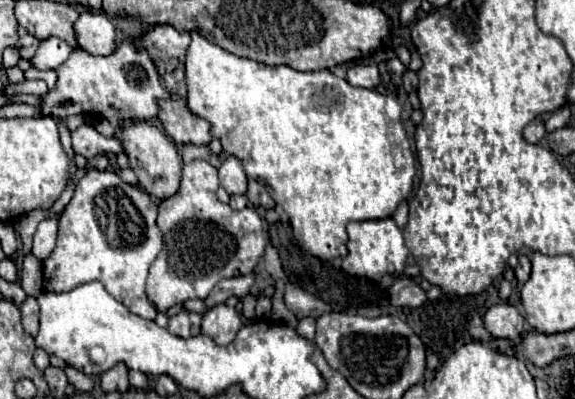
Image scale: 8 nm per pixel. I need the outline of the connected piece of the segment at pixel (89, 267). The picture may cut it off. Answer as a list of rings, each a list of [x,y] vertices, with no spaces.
[[[87,169],[75,185],[73,199],[59,215],[57,247],[43,261],[43,289],[63,293],[97,279],[119,303],[143,319],[155,319],[157,307],[145,293],[149,267],[163,247],[155,219],[157,203],[141,187],[125,183],[117,173]]]

